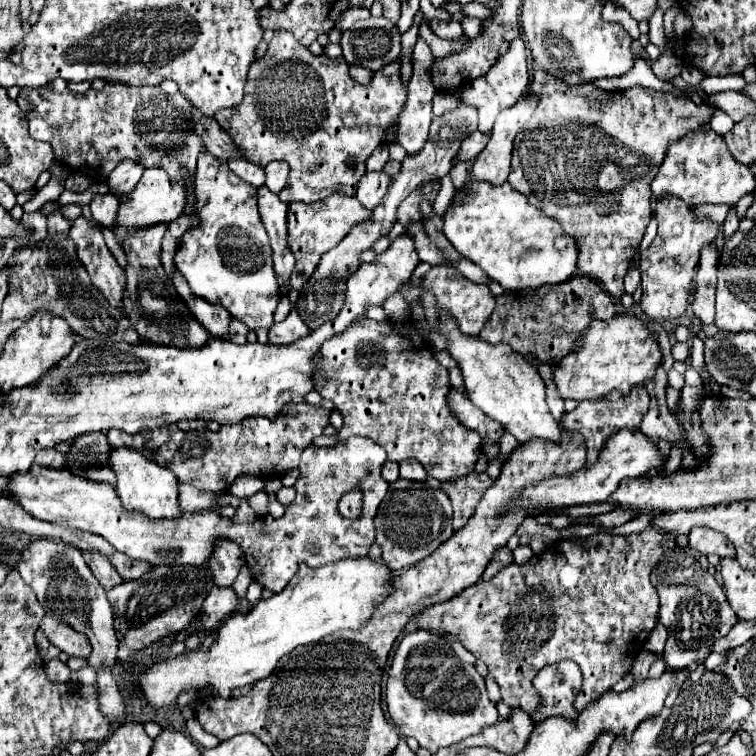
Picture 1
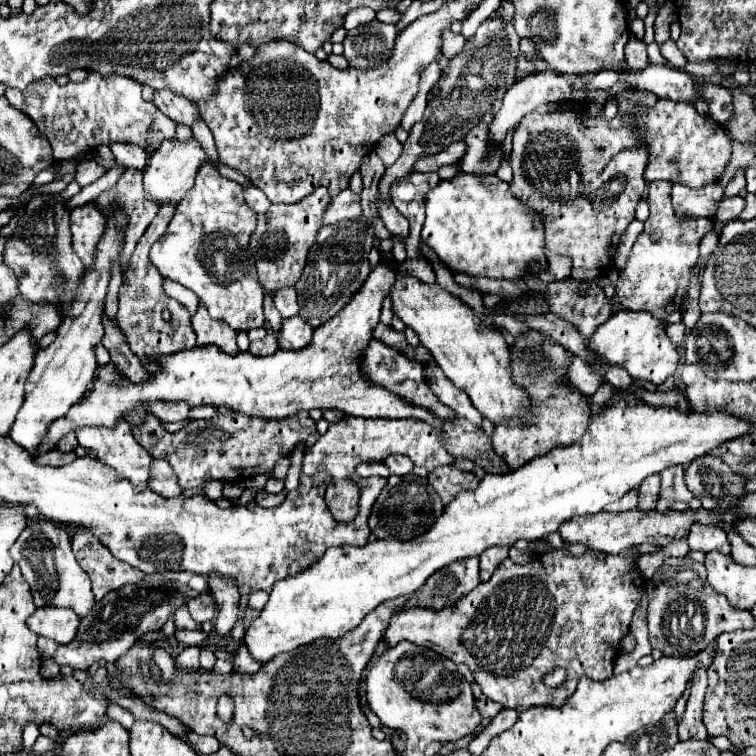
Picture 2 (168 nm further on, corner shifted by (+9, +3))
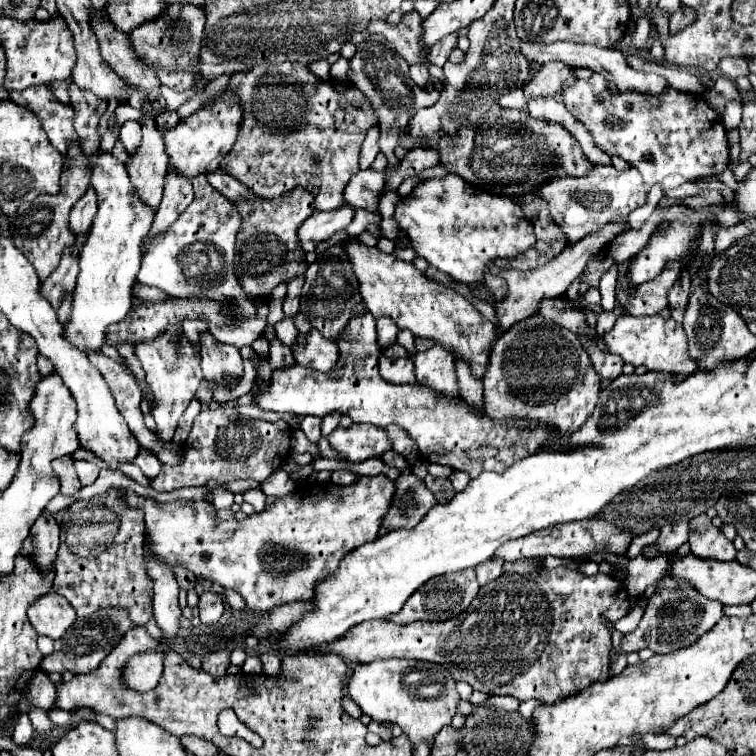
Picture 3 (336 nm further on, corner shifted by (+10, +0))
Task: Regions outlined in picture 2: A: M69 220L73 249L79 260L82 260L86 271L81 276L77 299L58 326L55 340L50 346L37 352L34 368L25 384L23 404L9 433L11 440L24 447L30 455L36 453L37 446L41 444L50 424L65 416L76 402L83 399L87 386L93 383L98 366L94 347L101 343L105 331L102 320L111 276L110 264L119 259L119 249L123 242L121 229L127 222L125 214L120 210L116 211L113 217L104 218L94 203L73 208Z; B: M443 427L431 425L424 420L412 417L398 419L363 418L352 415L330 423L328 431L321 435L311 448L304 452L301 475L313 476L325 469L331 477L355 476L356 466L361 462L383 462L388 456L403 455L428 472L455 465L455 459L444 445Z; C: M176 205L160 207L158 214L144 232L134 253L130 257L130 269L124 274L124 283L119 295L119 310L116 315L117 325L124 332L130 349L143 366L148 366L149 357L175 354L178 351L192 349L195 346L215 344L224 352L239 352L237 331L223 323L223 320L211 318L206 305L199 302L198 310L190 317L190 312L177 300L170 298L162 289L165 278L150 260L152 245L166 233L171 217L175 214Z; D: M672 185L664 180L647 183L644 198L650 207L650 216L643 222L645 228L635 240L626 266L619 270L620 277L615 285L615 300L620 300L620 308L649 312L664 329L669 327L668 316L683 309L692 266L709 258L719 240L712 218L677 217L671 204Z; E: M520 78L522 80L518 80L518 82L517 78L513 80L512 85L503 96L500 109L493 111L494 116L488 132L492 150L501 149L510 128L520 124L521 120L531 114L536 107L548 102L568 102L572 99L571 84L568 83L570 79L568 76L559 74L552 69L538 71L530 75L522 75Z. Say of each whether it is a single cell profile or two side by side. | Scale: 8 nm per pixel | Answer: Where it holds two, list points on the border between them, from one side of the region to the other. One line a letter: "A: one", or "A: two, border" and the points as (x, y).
A: two, border (106, 219), (101, 240), (97, 244), (94, 265), (92, 268), (86, 269)
B: one
C: two, border (191, 317), (189, 319), (190, 329), (194, 333), (194, 339), (197, 344)
D: two, border (713, 229), (697, 245), (700, 261)
E: one

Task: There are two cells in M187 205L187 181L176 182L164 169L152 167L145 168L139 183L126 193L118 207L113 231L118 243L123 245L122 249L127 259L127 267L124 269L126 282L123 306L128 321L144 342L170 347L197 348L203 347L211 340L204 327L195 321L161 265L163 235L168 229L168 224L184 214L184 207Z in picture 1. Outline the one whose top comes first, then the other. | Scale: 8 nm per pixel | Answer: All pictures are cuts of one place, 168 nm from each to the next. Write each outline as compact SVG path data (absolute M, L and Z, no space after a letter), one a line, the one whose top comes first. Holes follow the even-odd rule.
M159 167L145 168L139 183L126 193L119 204L116 222L113 224L116 240L125 245L127 236L138 233L139 230L147 230L147 227L155 226L156 223L169 224L184 214L184 207L187 205L187 181L176 182L170 178L167 171Z
M156 223L155 226L147 227L147 230L139 230L138 233L127 236L125 245L122 246L127 259L127 267L124 269L124 311L144 342L179 348L203 347L210 342L210 336L204 327L195 321L161 265L161 241L167 226L167 223Z

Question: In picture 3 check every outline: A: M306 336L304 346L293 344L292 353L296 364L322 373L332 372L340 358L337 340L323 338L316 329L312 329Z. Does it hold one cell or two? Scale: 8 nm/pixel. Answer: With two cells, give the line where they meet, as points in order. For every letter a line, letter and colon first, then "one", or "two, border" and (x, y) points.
A: one

